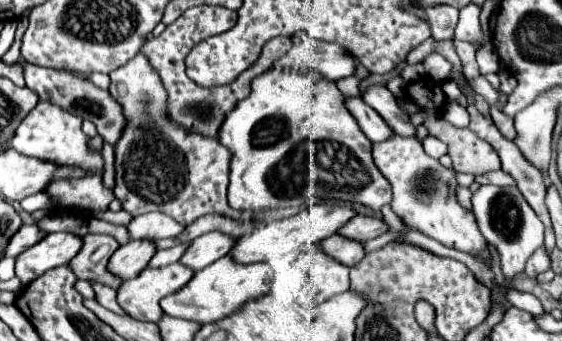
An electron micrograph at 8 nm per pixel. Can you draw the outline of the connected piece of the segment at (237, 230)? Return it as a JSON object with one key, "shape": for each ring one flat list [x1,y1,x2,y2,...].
{"shape":[[207,214,207,216,201,216,197,218,193,224,189,224,179,236,175,238,165,238,165,240,155,240,155,248,161,250,161,248,171,248,171,246,177,246,181,242,191,242,195,240,197,236,201,234,207,234,207,232,223,232,223,234,229,234,229,236,241,236,249,230,247,224,241,224,241,222,233,222,231,218,225,218,225,216,219,216,219,214]]}

